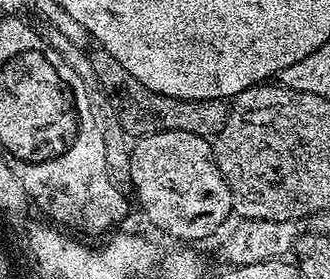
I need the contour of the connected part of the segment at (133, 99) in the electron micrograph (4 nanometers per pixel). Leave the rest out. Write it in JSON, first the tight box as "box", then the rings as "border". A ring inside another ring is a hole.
{"box":[90,48,229,140],"border":[[[101,48],[90,51],[93,60],[93,73],[97,75],[99,90],[102,97],[113,106],[126,135],[138,140],[147,134],[157,132],[193,132],[193,136],[201,136],[208,140],[225,128],[225,120],[229,109],[228,103],[222,98],[209,100],[181,100],[173,96],[161,96],[161,92],[153,92],[153,88],[145,88],[137,76],[129,76],[109,52]]]}

